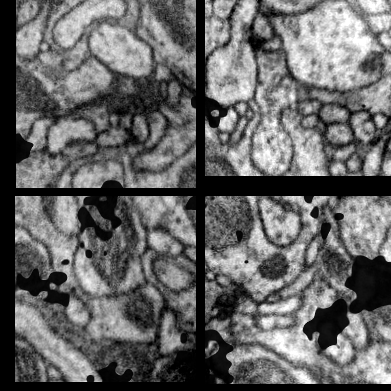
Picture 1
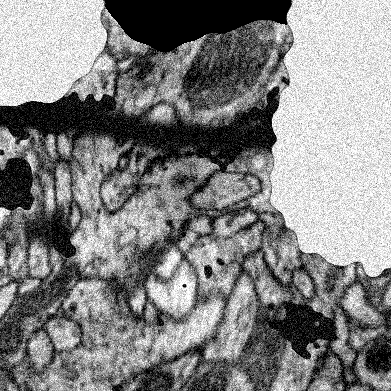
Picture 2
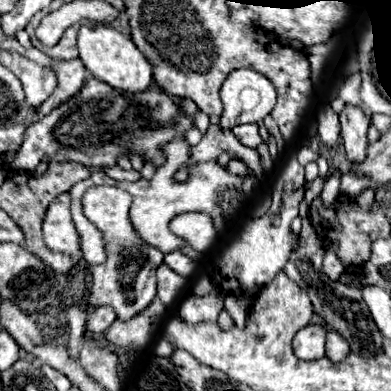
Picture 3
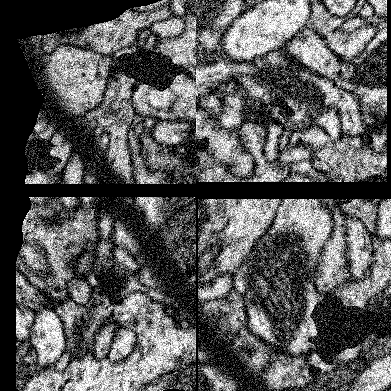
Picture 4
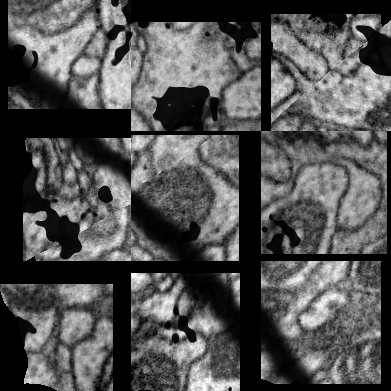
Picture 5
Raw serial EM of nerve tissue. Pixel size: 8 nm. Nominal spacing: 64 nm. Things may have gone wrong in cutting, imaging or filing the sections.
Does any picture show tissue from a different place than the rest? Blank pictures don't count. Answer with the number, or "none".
none

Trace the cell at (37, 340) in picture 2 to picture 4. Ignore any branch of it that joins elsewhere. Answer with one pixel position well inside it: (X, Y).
(105, 339)

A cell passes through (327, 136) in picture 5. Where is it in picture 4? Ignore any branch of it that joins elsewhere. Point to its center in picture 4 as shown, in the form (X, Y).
(327, 118)

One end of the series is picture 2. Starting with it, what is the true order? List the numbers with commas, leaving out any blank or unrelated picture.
2, 3, 4, 1, 5

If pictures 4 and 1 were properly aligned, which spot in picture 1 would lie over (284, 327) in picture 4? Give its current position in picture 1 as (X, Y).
(115, 279)

